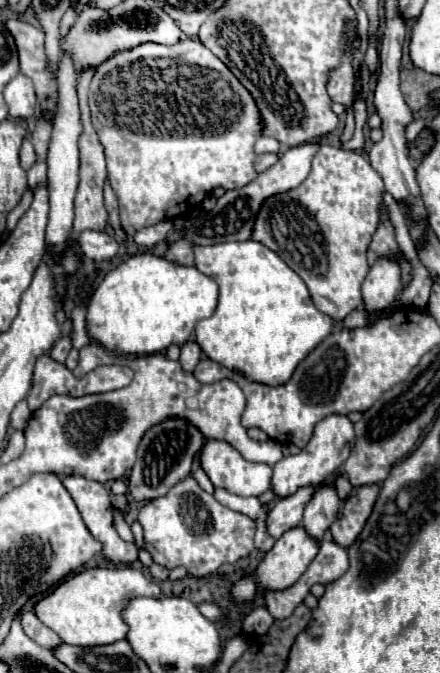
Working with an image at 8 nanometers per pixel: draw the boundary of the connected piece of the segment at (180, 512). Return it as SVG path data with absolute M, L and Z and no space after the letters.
M192 476L178 482L176 486L172 486L172 490L168 490L168 494L146 502L138 512L138 522L144 528L144 548L152 554L154 562L158 562L166 568L184 566L192 576L208 576L208 574L216 572L222 564L236 562L254 550L256 524L248 516L222 506L212 494L204 492Z

